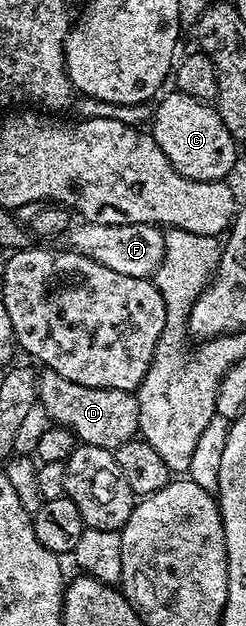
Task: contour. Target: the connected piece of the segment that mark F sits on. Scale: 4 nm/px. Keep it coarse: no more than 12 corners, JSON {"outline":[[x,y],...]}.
{"outline":[[81,220],[62,241],[118,275],[151,278],[164,234]]}

